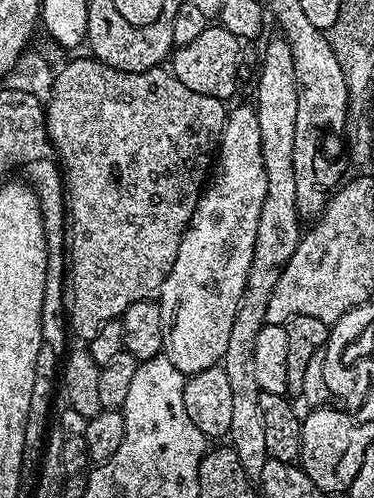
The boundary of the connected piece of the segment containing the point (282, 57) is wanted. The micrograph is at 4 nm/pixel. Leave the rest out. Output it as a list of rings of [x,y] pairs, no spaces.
[[[275,36],[266,46],[266,51],[262,54],[262,67],[258,70],[258,102],[253,103],[256,112],[256,120],[260,124],[260,146],[262,159],[264,160],[264,176],[268,180],[268,192],[264,192],[264,204],[260,208],[260,220],[256,228],[256,248],[252,252],[252,264],[248,268],[248,280],[244,284],[244,296],[238,305],[236,316],[232,320],[232,332],[228,335],[228,352],[224,352],[220,365],[228,372],[228,384],[232,388],[232,428],[228,435],[229,445],[234,447],[236,456],[240,456],[240,464],[244,464],[244,472],[252,480],[257,480],[264,472],[264,464],[268,457],[268,451],[264,448],[264,423],[260,420],[260,396],[263,394],[260,387],[256,384],[256,338],[260,336],[262,327],[267,325],[266,313],[268,312],[268,296],[272,296],[272,288],[276,288],[276,280],[280,280],[280,272],[286,267],[287,260],[292,256],[292,252],[296,252],[298,242],[304,233],[303,219],[298,216],[296,208],[296,172],[292,168],[292,147],[296,141],[296,100],[298,99],[298,85],[296,84],[296,64],[292,64],[292,48],[281,36]]]

